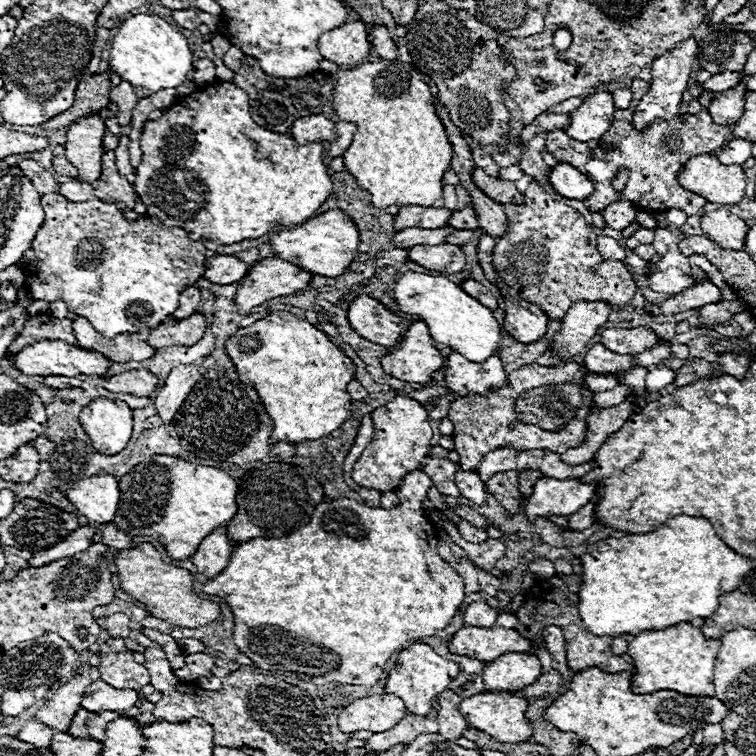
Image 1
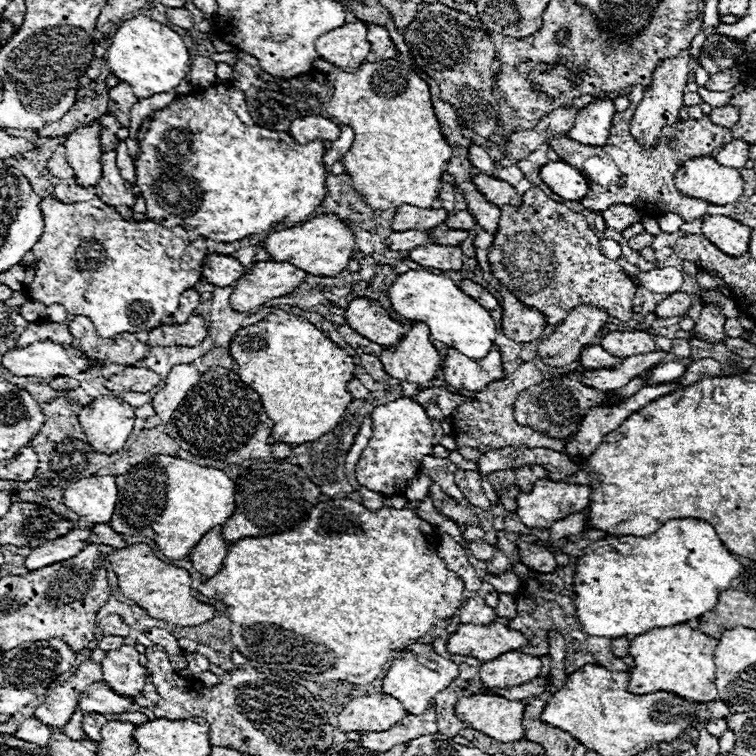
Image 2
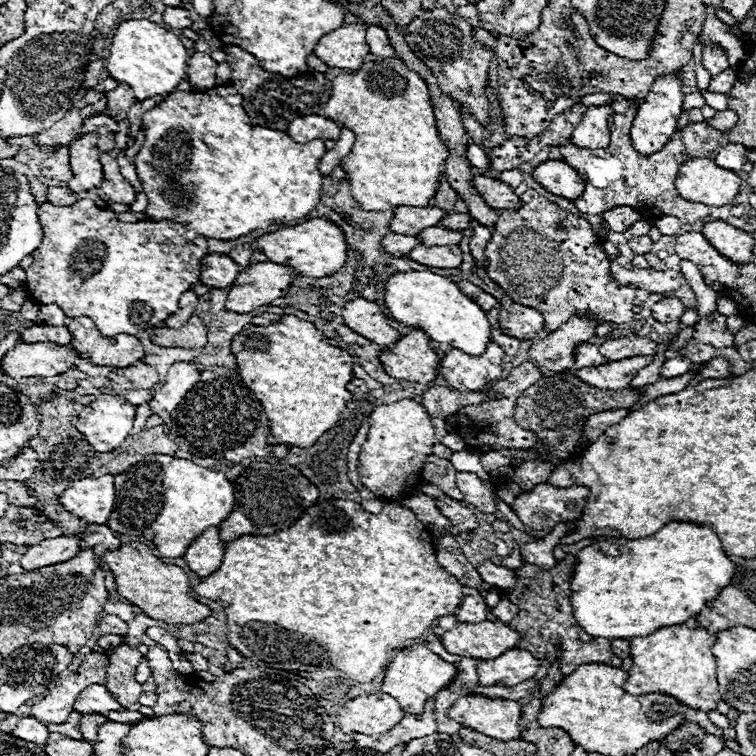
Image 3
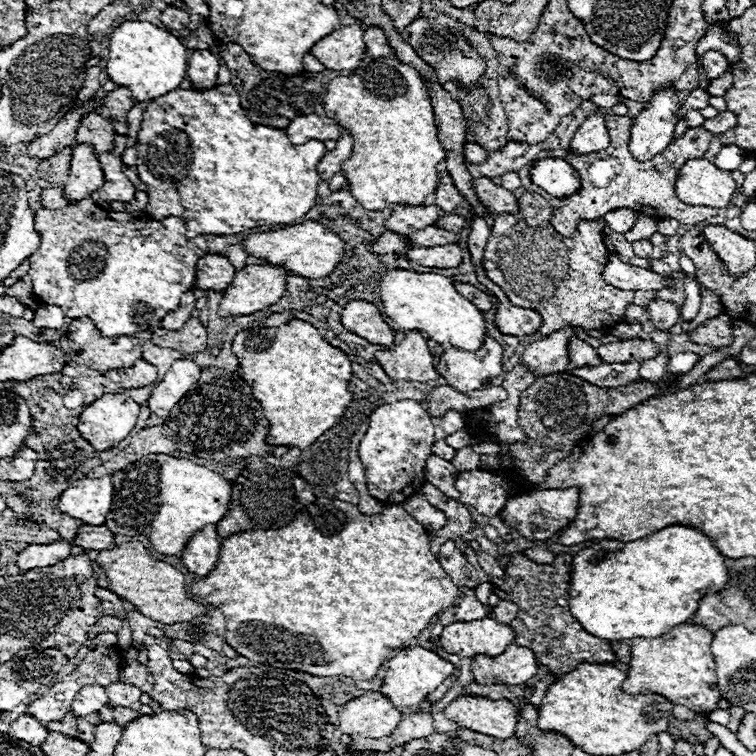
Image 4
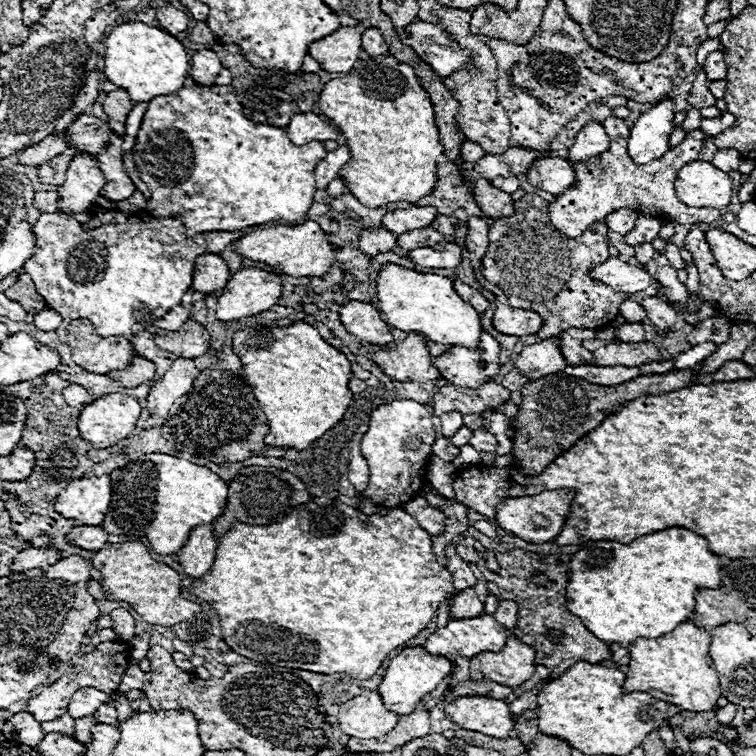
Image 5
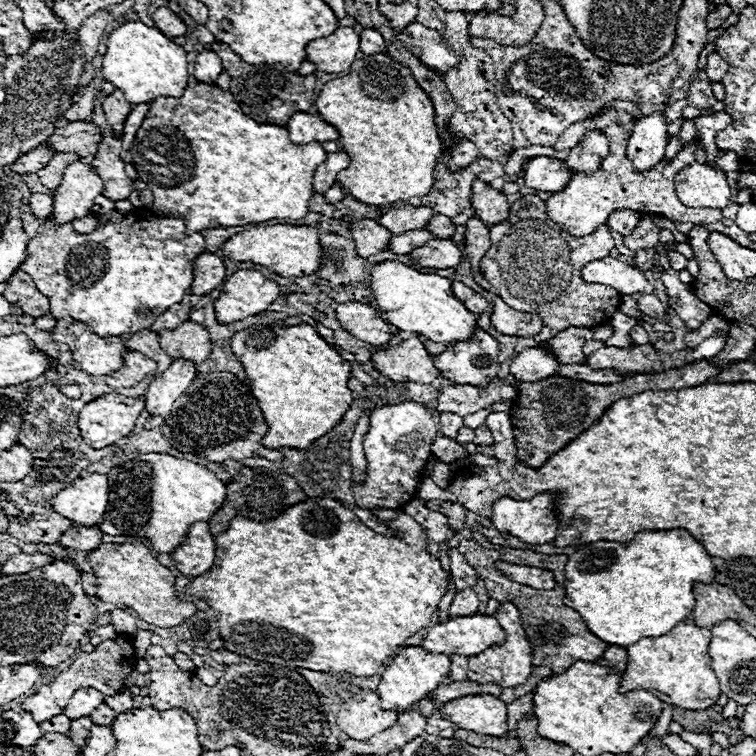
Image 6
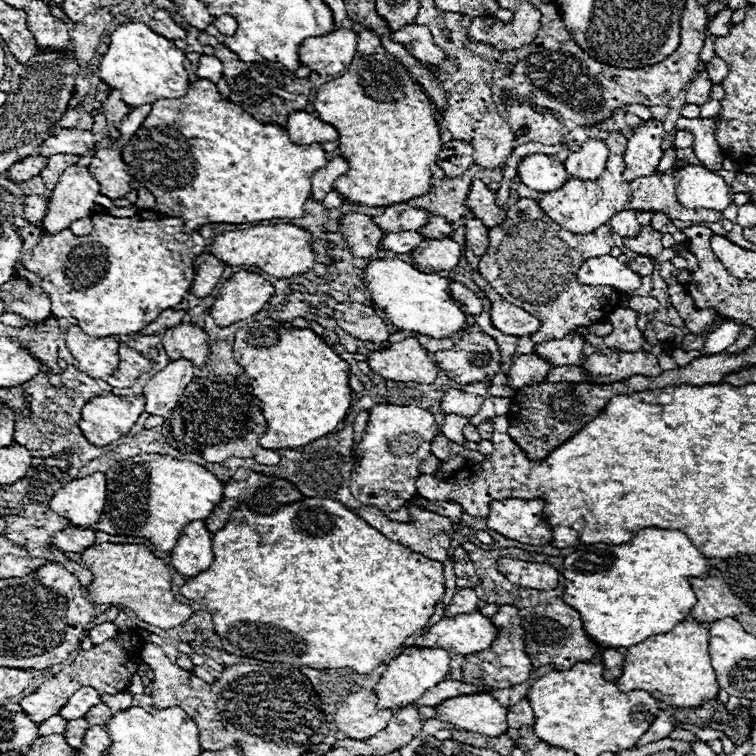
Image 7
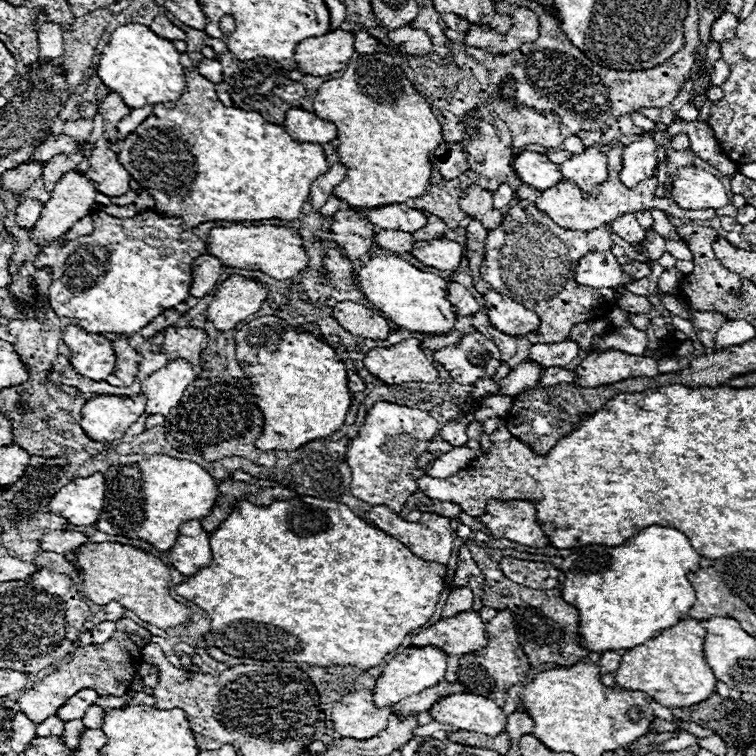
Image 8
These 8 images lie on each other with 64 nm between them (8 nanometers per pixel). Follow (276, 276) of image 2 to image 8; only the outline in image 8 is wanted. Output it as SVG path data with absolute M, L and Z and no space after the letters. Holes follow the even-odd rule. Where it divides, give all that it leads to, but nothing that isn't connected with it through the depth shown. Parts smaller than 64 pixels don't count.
M230 276L220 284L218 292L208 304L206 318L220 332L232 330L238 322L260 310L262 302L266 300L266 294L266 284L254 282L244 276Z

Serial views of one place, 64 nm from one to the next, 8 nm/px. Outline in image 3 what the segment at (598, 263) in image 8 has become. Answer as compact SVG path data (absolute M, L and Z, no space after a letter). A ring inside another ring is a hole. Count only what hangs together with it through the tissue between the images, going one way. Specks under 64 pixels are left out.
M612 260L610 266L610 276L612 280L616 280L620 286L634 286L634 288L642 288L654 294L662 294L662 292L672 292L680 286L680 278L682 274L668 270L668 272L658 272L658 270L644 270L644 268L634 268L628 270L624 266L620 266L616 260Z

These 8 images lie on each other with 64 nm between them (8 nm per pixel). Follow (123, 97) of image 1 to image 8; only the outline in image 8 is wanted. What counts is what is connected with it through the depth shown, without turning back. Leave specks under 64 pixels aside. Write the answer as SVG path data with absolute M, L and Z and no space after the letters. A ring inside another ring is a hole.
M110 92L110 94L98 104L98 114L104 118L104 122L116 124L118 120L122 120L124 116L130 114L130 108L126 108L126 104L122 102L122 96L118 96L118 92Z

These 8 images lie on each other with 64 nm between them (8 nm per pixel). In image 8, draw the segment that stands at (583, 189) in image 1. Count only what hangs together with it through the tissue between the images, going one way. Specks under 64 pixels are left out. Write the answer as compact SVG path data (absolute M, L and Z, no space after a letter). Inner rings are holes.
M524 150L524 152L516 154L512 160L512 168L524 184L528 184L536 190L546 190L546 188L552 188L554 184L562 182L558 164L550 162L544 154L538 154L538 152Z

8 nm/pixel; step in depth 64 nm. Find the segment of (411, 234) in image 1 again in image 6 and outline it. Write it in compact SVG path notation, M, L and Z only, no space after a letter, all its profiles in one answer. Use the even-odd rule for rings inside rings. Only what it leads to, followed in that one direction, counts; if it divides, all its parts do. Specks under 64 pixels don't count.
M354 220L350 224L350 234L356 244L356 254L362 258L386 250L392 236L386 228L376 224L376 220Z

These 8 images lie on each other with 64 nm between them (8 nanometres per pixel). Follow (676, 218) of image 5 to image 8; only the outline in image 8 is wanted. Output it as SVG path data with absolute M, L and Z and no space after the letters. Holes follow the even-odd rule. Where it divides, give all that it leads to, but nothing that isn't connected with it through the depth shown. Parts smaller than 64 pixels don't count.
M618 144L610 150L610 160L608 160L608 180L606 184L602 184L602 188L598 188L598 192L592 192L592 196L588 198L582 198L582 192L570 184L570 182L562 182L562 184L556 184L548 190L542 192L542 196L534 202L538 210L546 212L560 228L566 228L566 230L592 230L592 228L600 228L604 224L610 224L614 222L616 218L624 216L624 214L636 214L640 210L652 210L652 208L658 208L658 210L664 210L666 214L672 214L672 216L678 216L678 218L690 218L690 220L712 220L716 218L716 212L710 208L710 210L698 210L698 212L686 212L682 208L678 208L672 200L672 194L670 190L666 192L664 198L656 198L654 196L654 188L656 188L656 178L652 176L650 180L644 180L642 184L634 186L634 188L626 188L622 186L622 182L618 180L618 172L620 172L620 156L622 156L622 150L624 146Z

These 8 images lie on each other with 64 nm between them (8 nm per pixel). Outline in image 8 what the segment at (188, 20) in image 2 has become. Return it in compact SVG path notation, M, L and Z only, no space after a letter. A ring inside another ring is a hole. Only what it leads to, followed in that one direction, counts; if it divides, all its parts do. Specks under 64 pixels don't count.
M156 16L154 18L154 22L150 24L150 28L156 32L156 34L160 34L162 38L168 38L168 40L184 40L184 32L178 28L178 26L174 26L168 18L164 18L164 16Z

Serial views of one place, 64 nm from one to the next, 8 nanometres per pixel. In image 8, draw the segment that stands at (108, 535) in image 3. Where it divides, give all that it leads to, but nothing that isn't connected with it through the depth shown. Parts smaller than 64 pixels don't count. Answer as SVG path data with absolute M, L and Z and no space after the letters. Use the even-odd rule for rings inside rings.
M50 532L46 538L40 538L40 548L44 552L74 552L78 546L88 542L88 536L82 532Z

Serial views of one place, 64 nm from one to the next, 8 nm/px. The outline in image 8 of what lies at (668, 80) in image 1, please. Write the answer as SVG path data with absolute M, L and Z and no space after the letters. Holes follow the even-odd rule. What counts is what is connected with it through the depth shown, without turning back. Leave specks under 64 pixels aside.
M646 132L636 142L624 148L622 170L618 178L626 188L634 188L638 182L654 176L656 164L656 144L650 132Z

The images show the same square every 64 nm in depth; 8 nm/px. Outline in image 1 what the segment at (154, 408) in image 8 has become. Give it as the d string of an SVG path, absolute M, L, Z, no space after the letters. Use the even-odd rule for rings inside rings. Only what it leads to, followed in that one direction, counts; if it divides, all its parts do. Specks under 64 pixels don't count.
M180 364L180 366L172 368L164 386L158 390L158 396L154 398L154 406L158 410L158 416L164 422L170 422L174 418L174 414L184 404L186 396L190 394L190 390L194 388L194 384L200 378L202 378L202 374L192 364Z

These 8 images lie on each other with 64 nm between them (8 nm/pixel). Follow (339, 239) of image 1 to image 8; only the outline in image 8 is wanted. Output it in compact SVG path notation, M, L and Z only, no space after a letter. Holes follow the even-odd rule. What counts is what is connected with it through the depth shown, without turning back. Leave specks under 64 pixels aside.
M228 226L228 228L212 228L206 240L208 254L216 256L222 266L244 268L244 270L260 270L276 280L294 278L300 270L308 266L306 250L302 248L302 238L296 230L284 226Z

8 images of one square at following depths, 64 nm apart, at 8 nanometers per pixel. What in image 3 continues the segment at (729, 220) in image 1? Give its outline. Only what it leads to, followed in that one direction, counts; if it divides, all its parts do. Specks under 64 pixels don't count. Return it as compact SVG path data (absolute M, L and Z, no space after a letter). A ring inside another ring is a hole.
M712 220L702 228L704 238L728 260L736 264L750 264L754 262L754 240L750 234L722 222L722 220Z

